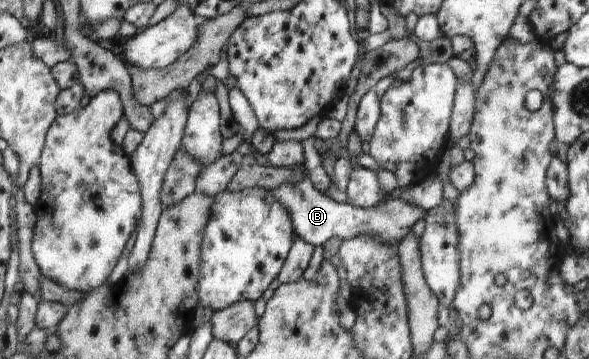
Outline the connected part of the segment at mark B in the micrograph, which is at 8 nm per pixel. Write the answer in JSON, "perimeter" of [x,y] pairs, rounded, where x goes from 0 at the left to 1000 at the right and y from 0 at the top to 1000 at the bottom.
{"perimeter":[[[523,493],[504,510],[477,515],[458,535],[467,560],[477,565],[494,604],[501,657],[531,688],[548,685],[565,660],[576,660],[582,671],[610,655],[633,655],[637,671],[643,666],[647,677],[674,682],[698,643],[708,616],[722,604],[722,593],[711,577],[694,571],[679,552],[650,557],[640,577],[620,582],[599,577],[591,565],[572,565],[555,540],[535,526],[531,504]]]}

